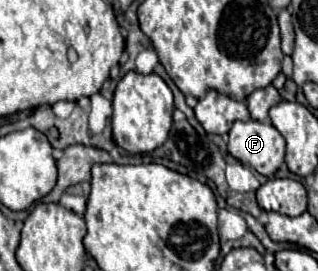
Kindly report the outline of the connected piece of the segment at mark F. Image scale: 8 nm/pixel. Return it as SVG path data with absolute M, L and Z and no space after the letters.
M235 121L227 147L235 159L265 177L273 177L285 157L285 139L269 121Z

